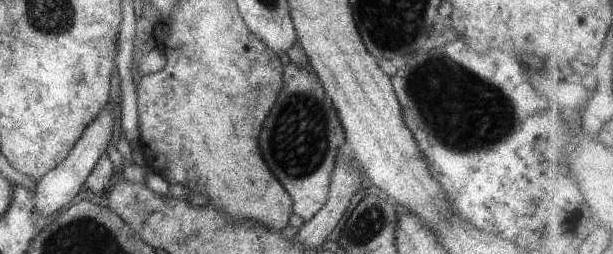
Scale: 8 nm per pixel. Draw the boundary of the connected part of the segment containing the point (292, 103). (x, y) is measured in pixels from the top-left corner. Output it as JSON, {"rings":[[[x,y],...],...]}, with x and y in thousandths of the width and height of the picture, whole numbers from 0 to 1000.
{"rings":[[[499,232],[498,260],[470,244],[462,260],[458,346],[440,417],[421,528],[423,591],[442,685],[475,776],[476,839],[501,874],[533,787],[540,681],[546,654],[550,587],[563,555],[563,524],[542,394],[529,366],[522,315]]]}

